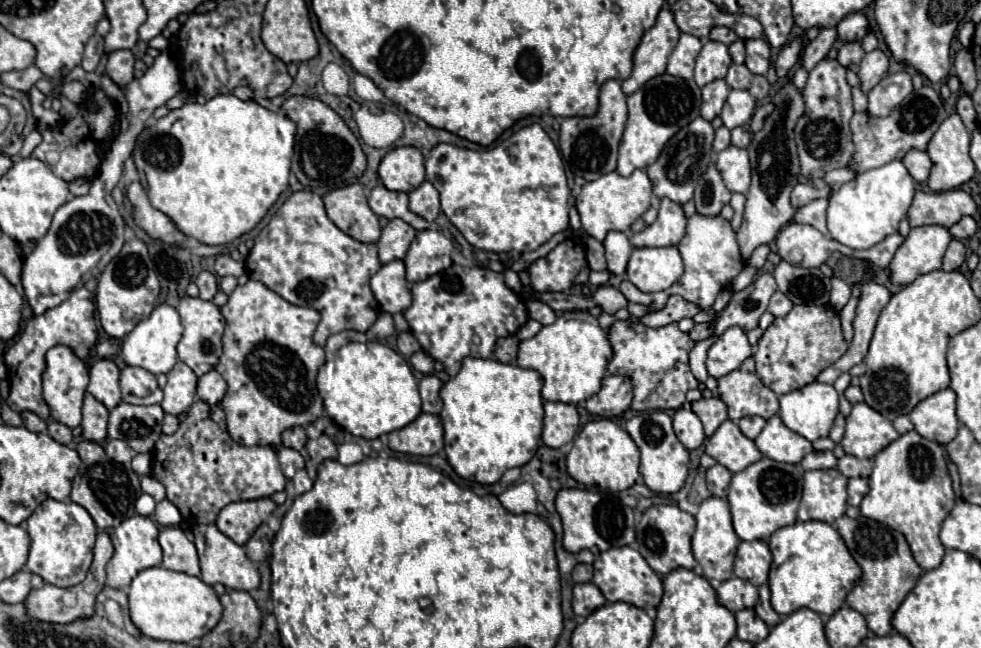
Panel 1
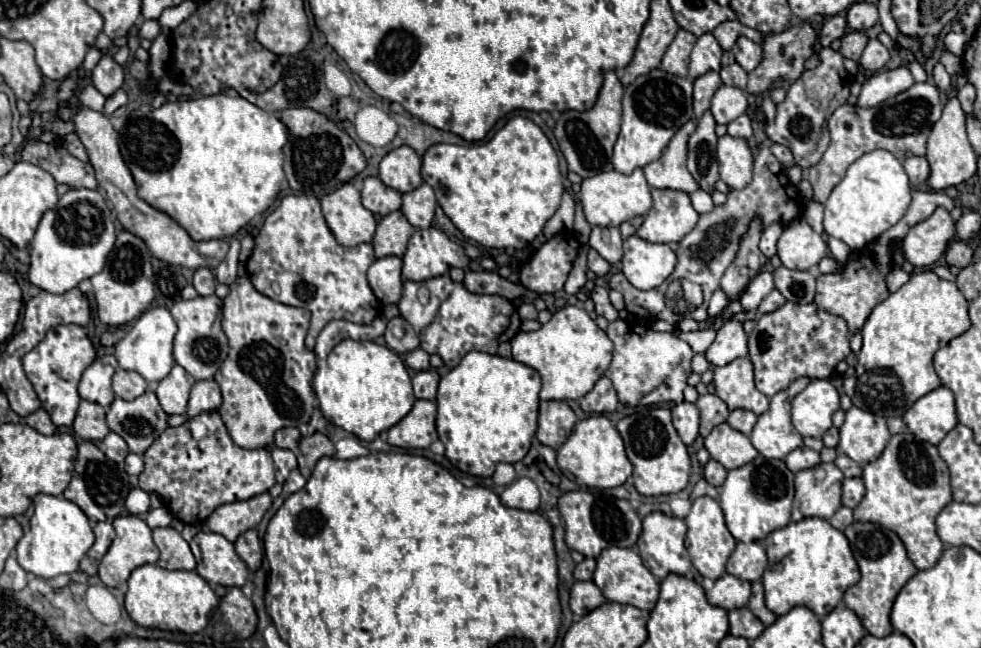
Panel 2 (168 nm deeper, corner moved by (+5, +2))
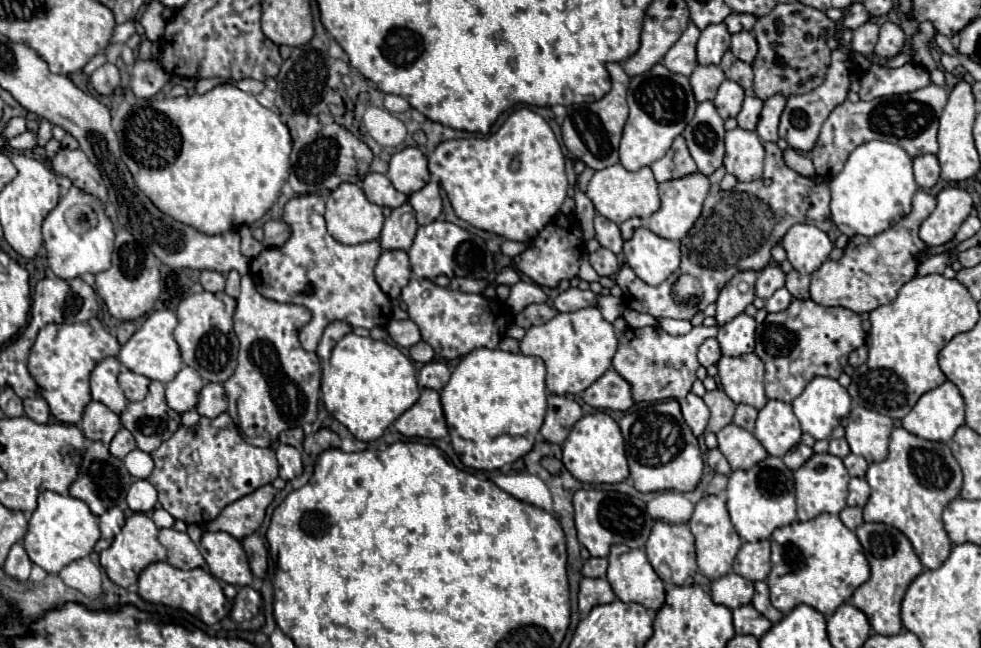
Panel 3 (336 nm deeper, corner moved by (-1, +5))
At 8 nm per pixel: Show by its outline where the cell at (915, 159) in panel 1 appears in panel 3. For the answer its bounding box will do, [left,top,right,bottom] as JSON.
[913,154,939,188]

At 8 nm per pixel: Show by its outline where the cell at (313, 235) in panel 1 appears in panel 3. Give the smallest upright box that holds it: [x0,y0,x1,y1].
[251,194,391,352]

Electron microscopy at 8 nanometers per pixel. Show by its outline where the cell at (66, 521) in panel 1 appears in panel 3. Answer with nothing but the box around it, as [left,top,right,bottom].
[23,492,101,574]

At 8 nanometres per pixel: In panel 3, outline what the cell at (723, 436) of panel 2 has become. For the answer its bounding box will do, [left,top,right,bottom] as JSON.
[717,424,767,470]

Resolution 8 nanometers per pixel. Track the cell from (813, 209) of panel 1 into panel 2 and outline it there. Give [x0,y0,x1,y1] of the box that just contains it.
[805,83,943,203]

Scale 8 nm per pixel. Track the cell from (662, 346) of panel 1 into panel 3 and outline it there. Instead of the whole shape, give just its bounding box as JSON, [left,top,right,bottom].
[613,326,717,402]

